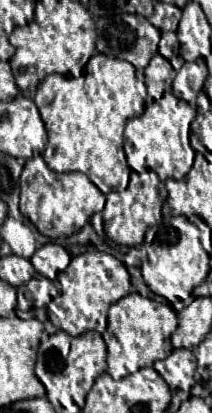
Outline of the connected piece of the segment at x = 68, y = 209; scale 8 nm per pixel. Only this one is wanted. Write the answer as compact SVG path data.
M42 156L26 160L20 176L20 212L36 230L52 240L68 238L82 230L96 212L102 212L106 196L82 172L52 172Z

